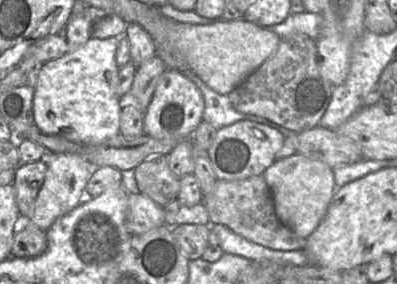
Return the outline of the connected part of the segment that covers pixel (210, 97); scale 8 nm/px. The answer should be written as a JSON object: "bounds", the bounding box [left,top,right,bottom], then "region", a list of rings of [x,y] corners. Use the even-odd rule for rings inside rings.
{"bounds":[182,71,297,138],"region":[[[193,71],[182,73],[187,75],[200,89],[205,101],[203,120],[211,124],[217,130],[241,120],[250,120],[275,128],[286,138],[297,134],[264,117],[238,112],[233,107],[228,95],[221,95],[212,90]]]}

